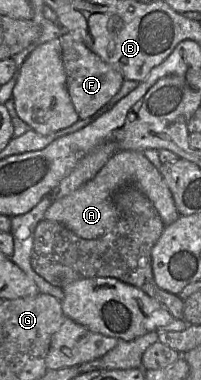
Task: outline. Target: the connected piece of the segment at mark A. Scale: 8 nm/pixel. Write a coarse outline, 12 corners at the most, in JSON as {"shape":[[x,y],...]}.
{"shape":[[120,150],[79,189],[44,219],[81,238],[118,219],[113,195],[134,186],[165,226],[180,217],[159,169]]}

